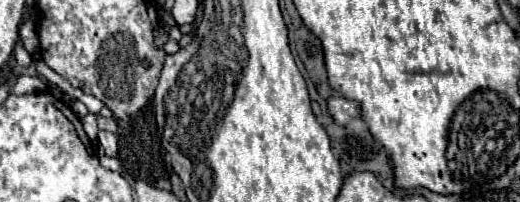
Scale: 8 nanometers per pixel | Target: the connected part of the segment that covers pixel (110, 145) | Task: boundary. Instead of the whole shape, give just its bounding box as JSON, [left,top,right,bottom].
[98,130,118,156]

